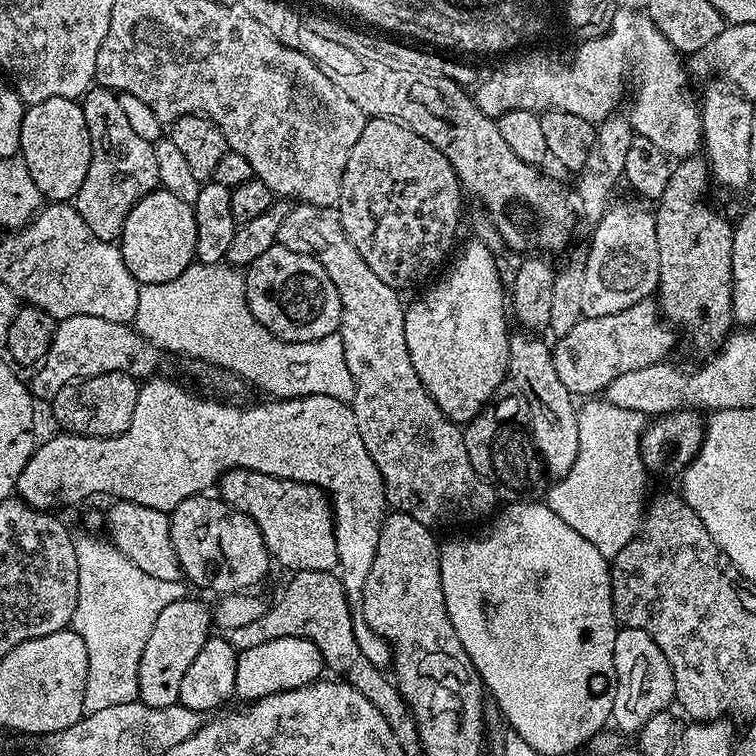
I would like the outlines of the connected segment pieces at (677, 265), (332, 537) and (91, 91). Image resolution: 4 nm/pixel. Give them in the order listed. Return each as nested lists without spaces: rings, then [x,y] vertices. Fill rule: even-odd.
[[[699,155],[689,156],[681,159],[679,163],[673,167],[670,174],[670,182],[666,182],[666,191],[663,192],[662,198],[655,205],[654,215],[656,218],[656,245],[660,251],[660,286],[658,289],[658,308],[665,317],[668,316],[681,328],[682,331],[688,332],[688,336],[692,340],[713,340],[716,346],[719,346],[728,339],[734,328],[732,319],[732,230],[733,225],[727,224],[714,209],[708,208],[708,204],[704,201],[704,195],[708,192],[708,184],[710,185],[710,169]]]
[[[232,468],[218,481],[222,499],[254,521],[264,538],[269,555],[284,568],[298,572],[331,572],[336,564],[338,529],[332,501],[317,484],[283,480],[270,474],[252,472],[249,468]]]
[[[99,86],[89,88],[82,97],[80,109],[86,118],[86,130],[90,130],[90,170],[86,170],[86,178],[78,190],[74,207],[78,214],[82,214],[82,222],[90,226],[90,234],[109,242],[116,242],[120,239],[130,210],[143,196],[156,191],[160,183],[156,149],[153,141],[141,138],[132,129],[126,114],[122,114],[117,93],[112,89]]]

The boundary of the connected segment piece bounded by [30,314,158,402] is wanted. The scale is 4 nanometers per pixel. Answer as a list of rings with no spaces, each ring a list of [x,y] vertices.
[[[90,314],[71,316],[57,323],[50,350],[31,373],[30,391],[33,397],[40,399],[41,396],[44,402],[48,402],[58,390],[62,390],[62,386],[89,376],[101,376],[104,372],[124,372],[137,378],[152,378],[157,375],[156,355],[156,345],[141,336],[135,327],[110,322],[106,318],[94,318]]]

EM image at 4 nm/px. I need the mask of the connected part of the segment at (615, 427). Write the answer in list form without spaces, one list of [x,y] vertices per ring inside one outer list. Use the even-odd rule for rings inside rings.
[[[592,398],[587,401],[585,408],[581,407],[576,413],[578,418],[578,458],[572,469],[553,486],[548,492],[546,503],[548,507],[566,522],[586,542],[598,550],[598,554],[609,558],[616,556],[626,542],[630,542],[642,523],[642,504],[640,499],[644,496],[644,476],[646,469],[640,461],[638,438],[643,436],[646,427],[646,417],[643,412],[622,410],[622,406],[614,406],[604,398]]]

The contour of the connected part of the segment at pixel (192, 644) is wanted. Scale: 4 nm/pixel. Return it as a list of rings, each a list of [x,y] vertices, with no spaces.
[[[185,598],[170,602],[154,622],[150,638],[146,638],[146,650],[142,650],[142,662],[138,662],[138,700],[139,703],[155,708],[165,708],[177,703],[182,690],[182,677],[185,676],[190,662],[194,662],[198,650],[210,635],[213,627],[213,613],[209,605],[200,600]]]

